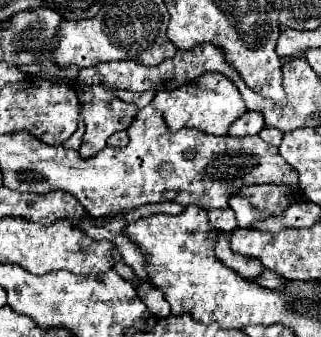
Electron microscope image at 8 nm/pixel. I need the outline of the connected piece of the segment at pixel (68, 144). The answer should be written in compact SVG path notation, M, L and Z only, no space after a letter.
M80 109L77 131L75 132L75 135L71 137L71 139L67 139L67 141L63 143L63 145L65 145L65 148L79 150L84 132L85 132L85 126L82 120L81 109Z

